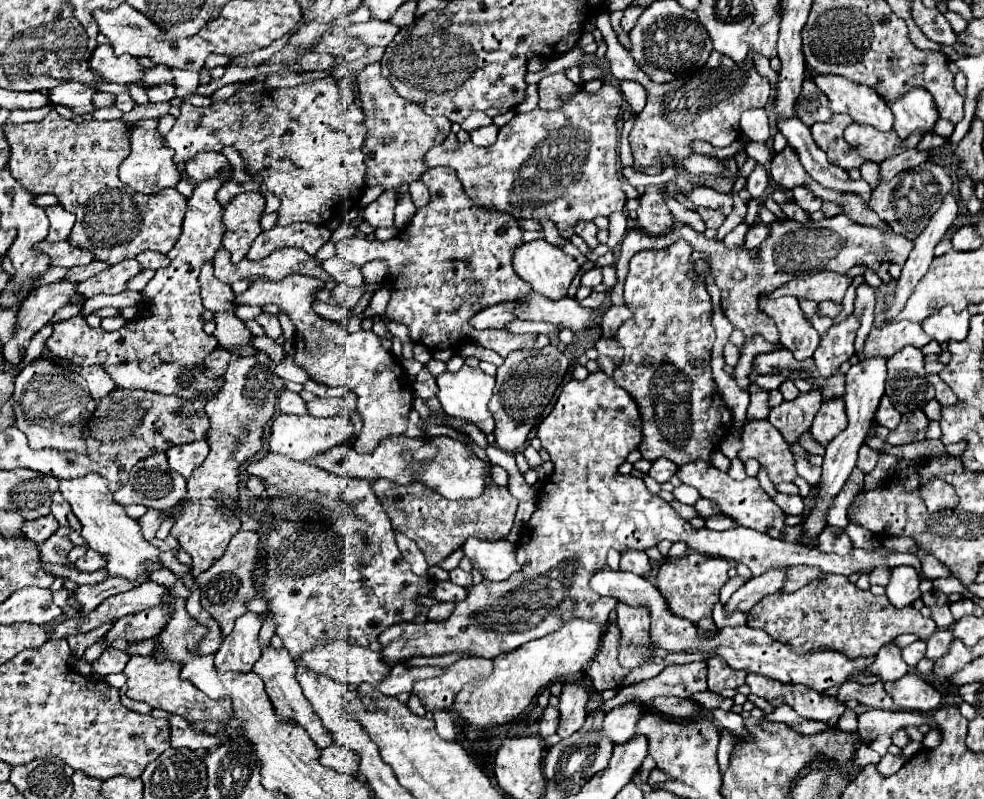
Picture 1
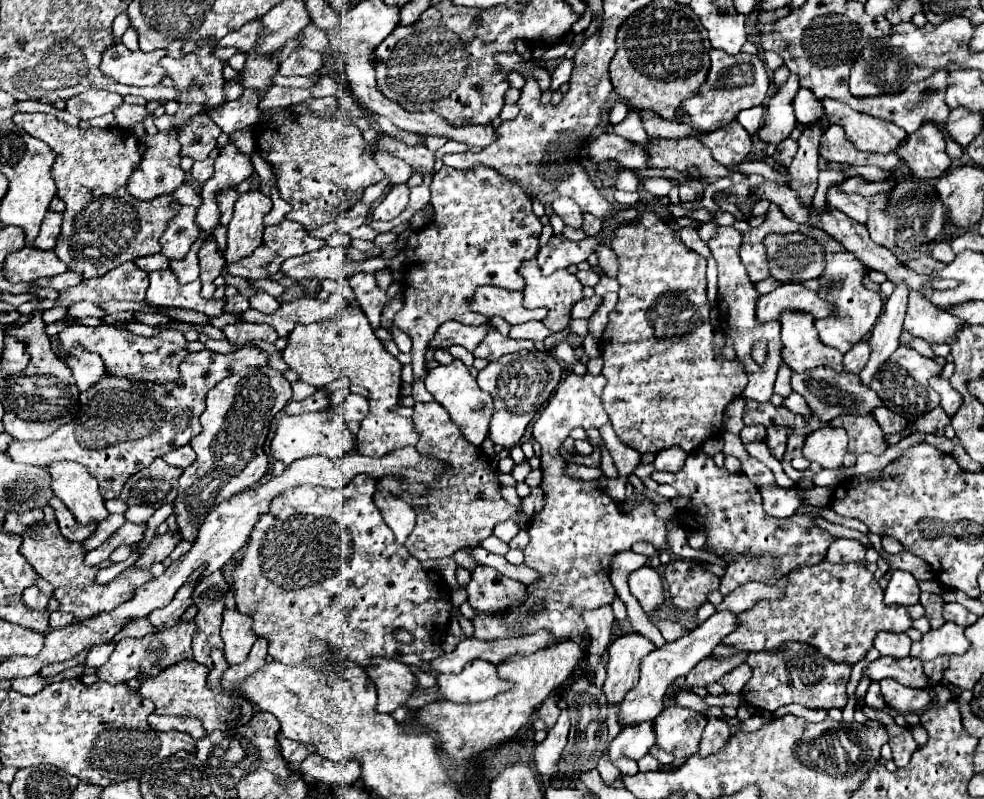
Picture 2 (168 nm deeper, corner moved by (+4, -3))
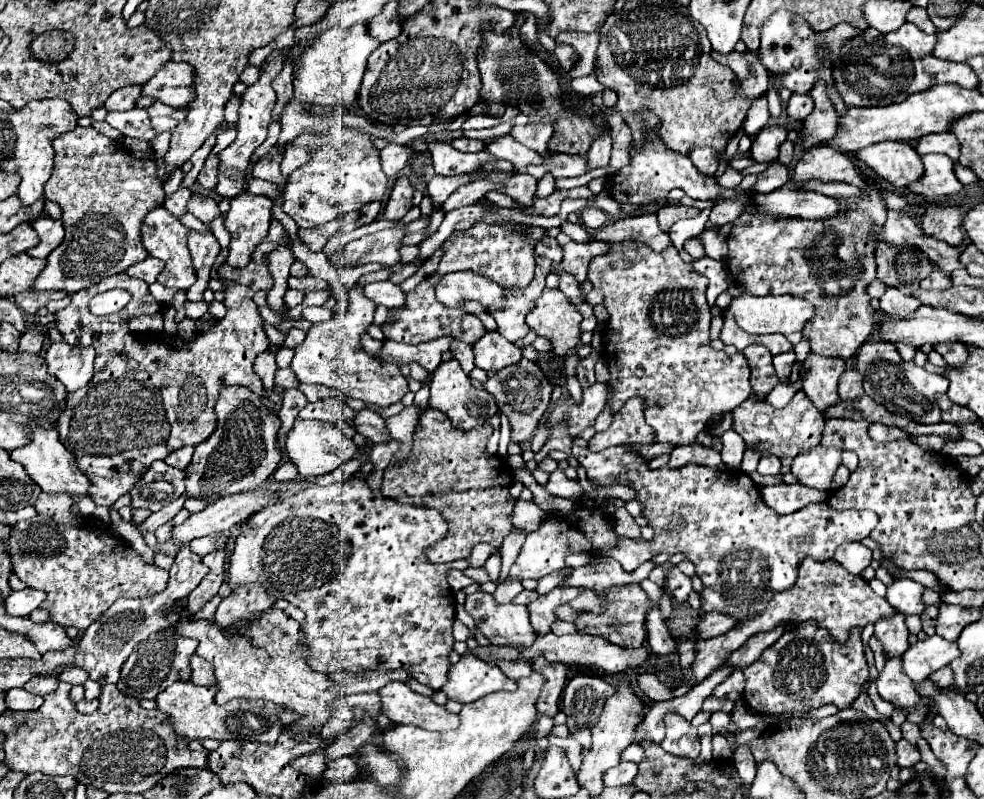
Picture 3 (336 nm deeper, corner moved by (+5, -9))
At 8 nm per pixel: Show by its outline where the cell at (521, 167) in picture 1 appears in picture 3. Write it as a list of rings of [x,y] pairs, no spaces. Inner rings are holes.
[[[427,141],[427,149],[433,155],[433,165],[437,175],[461,175],[469,173],[475,169],[481,169],[483,163],[495,161],[495,157],[483,149],[479,153],[461,153],[453,149],[451,143],[441,143],[441,141]]]

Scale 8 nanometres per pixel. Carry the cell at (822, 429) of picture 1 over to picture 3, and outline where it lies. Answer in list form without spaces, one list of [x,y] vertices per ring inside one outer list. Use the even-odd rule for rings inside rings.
[[[817,445],[815,449],[809,449],[809,453],[799,453],[799,457],[795,457],[791,473],[803,485],[827,491],[837,467],[841,465],[841,453],[841,449],[827,449],[823,445]]]

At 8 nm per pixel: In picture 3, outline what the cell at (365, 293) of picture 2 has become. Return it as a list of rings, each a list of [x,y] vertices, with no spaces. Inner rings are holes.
[[[381,281],[381,283],[369,283],[363,287],[365,297],[371,299],[375,305],[385,305],[389,309],[401,307],[405,303],[405,293],[401,291],[399,285],[393,285],[391,281]]]

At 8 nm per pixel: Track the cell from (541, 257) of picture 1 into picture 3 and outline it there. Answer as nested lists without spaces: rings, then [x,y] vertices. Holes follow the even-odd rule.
[[[545,289],[535,301],[535,309],[527,313],[527,325],[553,343],[555,355],[565,355],[579,345],[579,323],[577,305],[565,299],[561,289]]]

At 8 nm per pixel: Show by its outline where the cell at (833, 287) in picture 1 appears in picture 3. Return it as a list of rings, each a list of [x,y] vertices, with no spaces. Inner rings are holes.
[[[741,295],[731,301],[729,311],[735,315],[737,325],[747,333],[783,333],[793,345],[801,341],[801,331],[805,323],[813,317],[813,307],[805,299],[793,295]]]

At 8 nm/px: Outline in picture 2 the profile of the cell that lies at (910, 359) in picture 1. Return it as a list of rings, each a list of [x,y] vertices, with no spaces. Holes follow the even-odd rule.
[[[900,345],[894,351],[894,355],[876,371],[870,387],[880,395],[884,407],[896,411],[898,415],[904,415],[908,421],[916,421],[920,415],[924,415],[940,405],[940,397],[928,385],[928,379],[936,377],[940,373],[942,373],[942,367],[938,363],[922,357],[920,353],[916,353],[910,347]]]

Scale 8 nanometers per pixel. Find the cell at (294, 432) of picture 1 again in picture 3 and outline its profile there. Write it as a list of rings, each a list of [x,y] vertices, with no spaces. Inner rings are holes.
[[[297,419],[293,429],[285,437],[285,453],[289,461],[297,467],[301,477],[319,477],[335,471],[341,463],[353,459],[357,447],[353,439],[347,439],[337,425],[325,423],[325,421],[307,421],[307,419]]]

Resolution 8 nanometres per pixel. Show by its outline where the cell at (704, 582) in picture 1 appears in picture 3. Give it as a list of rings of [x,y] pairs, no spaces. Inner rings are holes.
[[[677,567],[669,569],[669,573],[667,573],[667,591],[669,591],[679,603],[685,603],[687,597],[689,597],[689,593],[693,591],[691,579],[689,579],[685,573],[681,573]]]

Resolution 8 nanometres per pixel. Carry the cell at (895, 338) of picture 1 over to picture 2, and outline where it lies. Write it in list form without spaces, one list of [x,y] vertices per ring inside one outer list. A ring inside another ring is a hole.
[[[868,341],[856,343],[856,347],[852,347],[844,355],[844,371],[858,375],[864,369],[864,365],[868,363],[868,357],[870,357],[870,345],[868,345]]]

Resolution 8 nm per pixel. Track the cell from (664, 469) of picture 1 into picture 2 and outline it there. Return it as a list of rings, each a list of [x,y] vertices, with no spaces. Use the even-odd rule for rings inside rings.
[[[670,447],[670,449],[664,449],[656,455],[656,461],[654,461],[654,467],[658,471],[668,471],[668,473],[676,473],[682,469],[684,461],[686,461],[688,453],[682,449],[682,447]]]

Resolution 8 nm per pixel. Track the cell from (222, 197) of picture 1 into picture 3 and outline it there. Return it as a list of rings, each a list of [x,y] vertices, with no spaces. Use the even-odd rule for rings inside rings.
[[[193,195],[191,201],[187,203],[187,209],[189,209],[189,213],[193,213],[203,223],[211,223],[215,217],[221,215],[217,201],[211,197],[203,197],[203,195]]]

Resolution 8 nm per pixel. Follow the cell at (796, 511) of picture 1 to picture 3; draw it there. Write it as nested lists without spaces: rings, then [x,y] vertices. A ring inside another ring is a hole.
[[[775,485],[775,487],[763,487],[761,497],[763,501],[781,515],[795,513],[811,503],[823,503],[827,501],[829,493],[823,493],[819,489],[811,489],[805,485]]]

